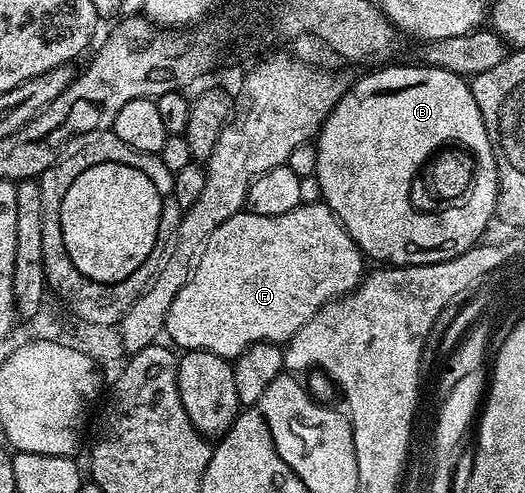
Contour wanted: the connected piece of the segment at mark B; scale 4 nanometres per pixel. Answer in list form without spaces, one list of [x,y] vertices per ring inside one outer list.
[[[413,64],[414,66],[386,66],[374,68],[371,74],[366,74],[359,80],[355,86],[351,85],[346,93],[342,95],[342,99],[334,105],[330,115],[326,121],[322,123],[321,130],[316,135],[316,147],[318,151],[318,163],[316,164],[315,174],[320,180],[320,192],[322,193],[322,201],[326,203],[329,210],[334,213],[340,221],[342,227],[348,232],[348,236],[352,236],[352,240],[362,249],[363,255],[367,259],[375,258],[375,263],[389,264],[391,266],[423,266],[424,264],[436,264],[444,260],[452,260],[456,256],[460,256],[464,252],[468,252],[468,248],[479,245],[482,233],[486,230],[486,225],[490,221],[495,221],[496,211],[498,208],[498,186],[488,186],[488,184],[476,184],[474,186],[474,194],[470,194],[470,201],[461,205],[459,209],[452,209],[447,213],[434,215],[422,213],[417,208],[412,207],[408,202],[408,190],[412,184],[411,174],[414,174],[415,166],[418,166],[422,158],[425,158],[429,149],[438,146],[440,142],[446,139],[459,139],[467,144],[478,144],[478,140],[490,140],[488,136],[488,128],[484,128],[484,116],[480,116],[480,108],[476,108],[476,96],[472,96],[469,81],[461,78],[458,74],[448,72],[444,68],[436,68],[435,66],[424,66],[421,64]]]

